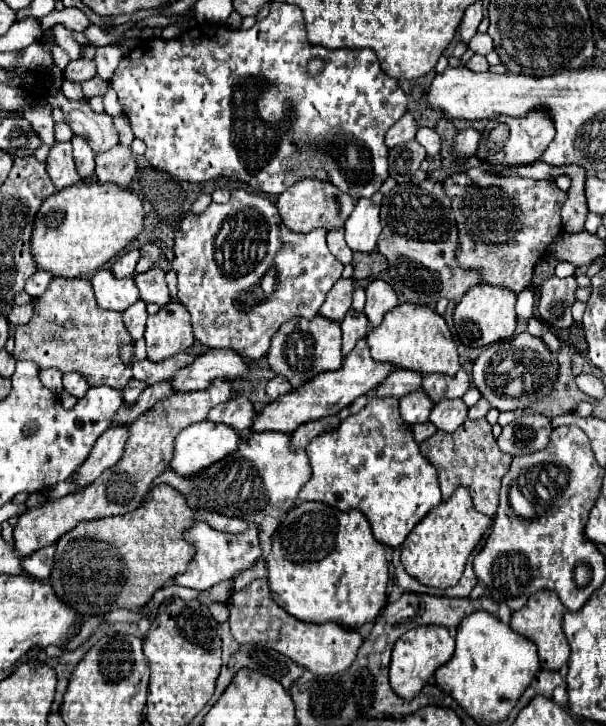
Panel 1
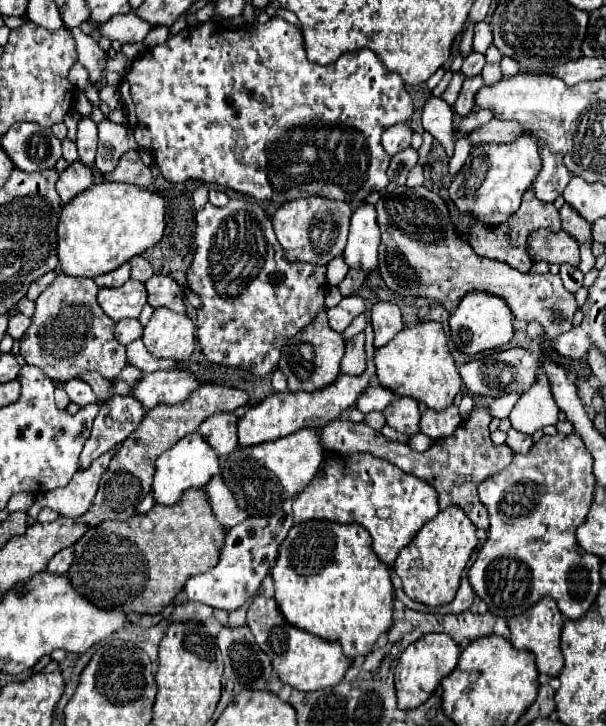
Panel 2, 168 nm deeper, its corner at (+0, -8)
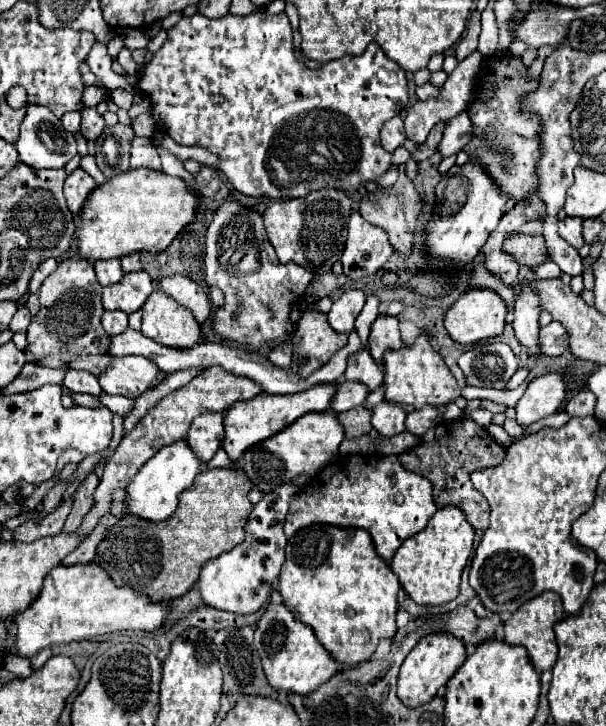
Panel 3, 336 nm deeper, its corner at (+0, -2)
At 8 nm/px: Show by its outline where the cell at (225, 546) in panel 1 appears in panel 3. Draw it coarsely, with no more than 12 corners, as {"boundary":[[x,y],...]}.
{"boundary":[[308,482],[278,486],[242,544],[200,574],[202,600],[234,614],[268,604],[286,560],[284,520]]}

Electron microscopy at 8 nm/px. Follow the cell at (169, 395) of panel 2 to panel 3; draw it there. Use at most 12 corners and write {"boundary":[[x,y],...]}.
{"boundary":[[142,356],[116,358],[98,376],[106,394],[136,398],[158,366]]}

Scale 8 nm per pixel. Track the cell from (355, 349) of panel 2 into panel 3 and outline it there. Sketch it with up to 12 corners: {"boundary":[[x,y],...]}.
{"boundary":[[368,350],[348,360],[346,380],[364,384],[374,392],[384,372]]}

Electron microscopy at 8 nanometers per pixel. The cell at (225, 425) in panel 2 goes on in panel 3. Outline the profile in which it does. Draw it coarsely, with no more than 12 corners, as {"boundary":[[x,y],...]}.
{"boundary":[[222,414],[194,418],[186,442],[208,462],[222,446]]}

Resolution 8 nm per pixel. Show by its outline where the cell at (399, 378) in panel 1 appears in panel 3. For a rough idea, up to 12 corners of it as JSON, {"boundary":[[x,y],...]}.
{"boundary":[[358,382],[336,384],[330,408],[344,412],[362,406],[368,390]]}

